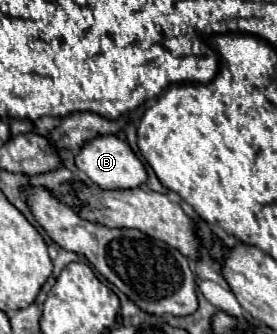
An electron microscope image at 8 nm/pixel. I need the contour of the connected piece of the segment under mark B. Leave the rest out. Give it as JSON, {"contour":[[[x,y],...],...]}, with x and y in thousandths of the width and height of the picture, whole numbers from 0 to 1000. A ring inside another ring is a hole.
{"contour":[[[354,407],[310,425],[274,467],[274,497],[368,569],[477,569],[484,557],[513,557],[534,539],[520,491],[477,455],[462,425],[433,419],[426,407]]]}

